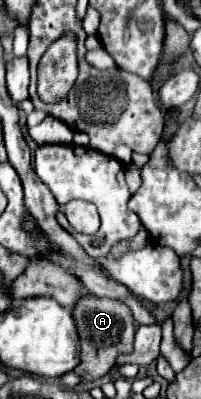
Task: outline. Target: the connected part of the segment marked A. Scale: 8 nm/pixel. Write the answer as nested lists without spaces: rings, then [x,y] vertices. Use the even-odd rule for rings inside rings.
[[[88,293],[84,295],[84,299],[80,299],[80,303],[76,303],[76,307],[72,307],[72,317],[76,319],[76,327],[80,331],[80,363],[74,373],[82,377],[82,383],[104,377],[116,365],[116,359],[120,355],[132,351],[136,327],[128,305],[110,297],[98,297],[94,293]]]

